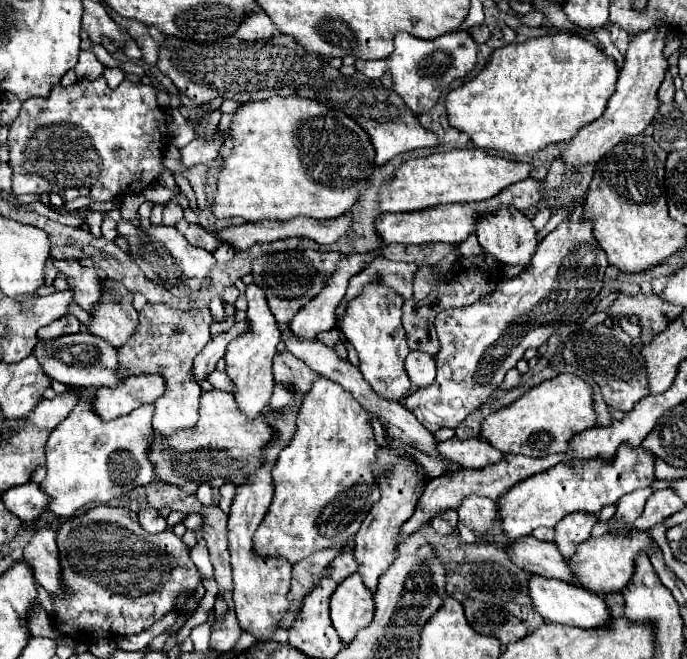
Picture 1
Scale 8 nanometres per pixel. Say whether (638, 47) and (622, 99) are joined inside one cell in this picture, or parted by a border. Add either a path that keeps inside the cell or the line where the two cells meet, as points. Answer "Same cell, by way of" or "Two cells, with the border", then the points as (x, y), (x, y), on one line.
Same cell, by way of (626, 78)

